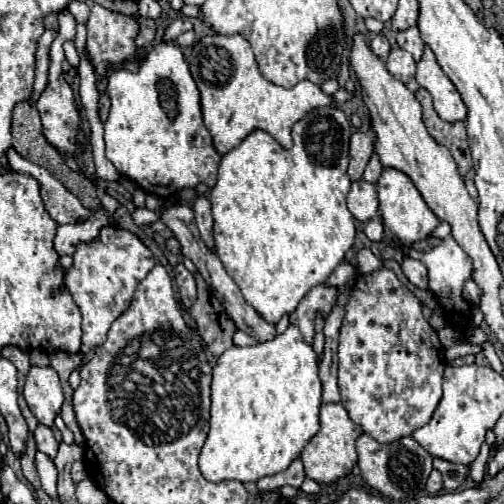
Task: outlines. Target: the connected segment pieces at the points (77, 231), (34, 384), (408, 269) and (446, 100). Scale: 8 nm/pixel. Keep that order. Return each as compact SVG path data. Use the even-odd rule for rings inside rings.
M98 208L88 220L80 222L80 224L58 226L56 236L54 236L54 250L60 256L74 254L74 246L78 242L90 242L90 238L96 238L98 230L108 224L112 224L112 216L104 208Z
M32 366L28 372L28 380L24 384L24 398L32 410L32 414L38 418L40 424L48 424L57 442L62 442L62 435L54 426L54 416L60 412L60 406L64 402L64 394L60 379L52 366Z
M406 256L406 258L404 258L404 262L402 262L402 270L404 270L406 278L408 278L414 286L418 286L418 288L422 288L422 290L426 290L426 288L428 288L426 266L422 266L422 262L420 262L420 260L414 260L414 258Z
M430 48L424 50L422 62L418 62L416 80L422 88L426 88L432 94L434 108L442 120L446 120L450 124L466 120L468 108L466 108L460 92L452 84L452 80L444 74L440 64L436 62Z

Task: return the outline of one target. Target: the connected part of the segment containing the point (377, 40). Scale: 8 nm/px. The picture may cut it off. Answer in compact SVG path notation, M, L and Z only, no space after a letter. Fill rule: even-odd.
M376 34L376 36L372 36L370 48L372 48L374 54L380 56L380 58L386 58L386 56L390 54L390 42L388 42L388 38L386 38L384 34Z

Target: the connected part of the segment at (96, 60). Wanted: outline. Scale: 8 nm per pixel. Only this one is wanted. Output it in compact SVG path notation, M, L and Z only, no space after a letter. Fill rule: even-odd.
M94 4L86 28L86 50L100 74L106 74L108 66L134 58L134 38L138 34L138 22L134 22L134 18Z

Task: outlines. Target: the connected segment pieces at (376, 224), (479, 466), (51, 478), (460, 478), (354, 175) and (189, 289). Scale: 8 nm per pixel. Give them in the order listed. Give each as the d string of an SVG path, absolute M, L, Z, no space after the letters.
M372 218L366 222L366 236L372 240L372 242L380 242L384 238L384 226L378 218Z
M484 442L482 444L482 448L480 448L480 454L478 454L478 458L470 464L470 476L476 480L476 484L480 484L482 482L482 478L484 478L484 474L486 474L486 462L488 462L488 444Z
M38 452L38 454L36 454L36 468L38 468L40 480L42 480L44 492L46 492L50 498L58 500L58 494L56 494L56 476L58 476L58 470L56 470L52 458L46 456L46 454L42 454L42 452Z
M434 458L434 460L432 460L432 466L442 474L442 478L444 478L444 488L446 488L446 490L456 490L456 488L464 482L464 478L466 478L466 474L468 474L468 468L466 468L464 464L446 462L446 460L442 460L442 458Z
M354 132L350 138L350 180L362 180L362 172L374 152L374 134L372 132Z
M184 264L176 266L176 286L180 290L180 300L186 308L190 308L196 302L196 280L194 276L184 268Z

